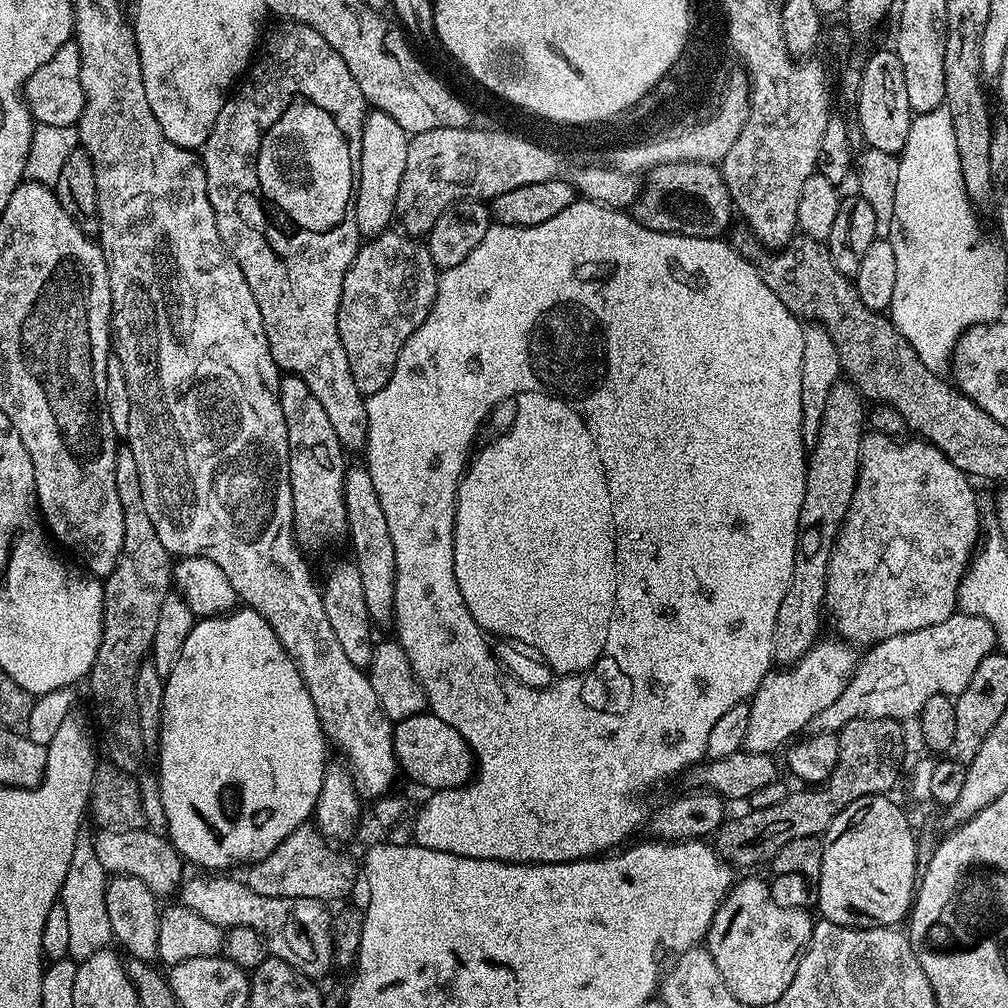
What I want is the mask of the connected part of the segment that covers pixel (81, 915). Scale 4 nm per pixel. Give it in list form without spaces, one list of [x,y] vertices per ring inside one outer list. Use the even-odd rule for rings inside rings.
[[[82,834],[76,840],[70,867],[63,879],[60,891],[59,903],[64,906],[69,923],[69,952],[68,956],[79,962],[90,955],[103,951],[112,940],[110,920],[106,913],[105,886],[108,881],[108,873],[94,853],[91,837]]]

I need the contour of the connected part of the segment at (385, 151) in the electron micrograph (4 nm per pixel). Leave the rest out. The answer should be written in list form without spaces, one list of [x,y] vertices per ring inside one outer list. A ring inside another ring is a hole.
[[[369,111],[362,126],[362,154],[356,178],[356,209],[354,223],[361,237],[371,238],[389,231],[396,214],[395,199],[402,174],[405,173],[407,146],[410,133],[402,130],[394,118],[385,112]]]

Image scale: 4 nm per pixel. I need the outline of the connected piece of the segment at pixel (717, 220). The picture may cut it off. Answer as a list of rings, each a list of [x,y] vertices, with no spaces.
[[[698,162],[663,164],[647,173],[645,180],[635,204],[630,208],[632,219],[642,226],[665,234],[706,238],[709,242],[723,237],[720,235],[733,227],[732,199],[717,165]]]

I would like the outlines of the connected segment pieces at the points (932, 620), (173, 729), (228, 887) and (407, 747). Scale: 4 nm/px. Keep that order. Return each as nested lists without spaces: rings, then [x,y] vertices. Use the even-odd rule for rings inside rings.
[[[872,430],[860,442],[858,482],[854,490],[854,498],[850,502],[848,513],[840,527],[840,533],[836,535],[836,545],[828,563],[828,585],[824,595],[824,607],[827,615],[832,615],[832,624],[836,627],[835,635],[839,639],[847,640],[853,646],[879,644],[881,640],[891,636],[922,630],[922,626],[938,626],[938,622],[946,622],[946,618],[950,618],[952,613],[957,611],[960,583],[982,540],[982,535],[980,536],[980,504],[976,501],[975,490],[972,489],[973,481],[965,472],[958,470],[958,466],[954,466],[954,462],[950,462],[950,458],[946,458],[946,454],[942,454],[942,450],[938,450],[923,438],[911,439],[901,442],[899,439],[883,436],[880,432]]]
[[[240,606],[222,616],[197,619],[186,637],[186,642],[182,642],[182,650],[178,654],[178,662],[174,662],[174,670],[170,670],[164,682],[158,757],[160,756],[160,808],[164,811],[165,822],[168,823],[168,839],[189,865],[197,864],[204,868],[200,870],[232,870],[228,868],[235,864],[251,866],[266,858],[266,854],[274,851],[287,836],[294,834],[294,830],[309,823],[310,817],[315,813],[326,767],[324,744],[326,745],[324,727],[314,710],[310,690],[306,690],[306,682],[302,682],[298,666],[292,661],[290,654],[286,654],[282,642],[278,642],[278,634],[274,634],[270,622],[266,622],[262,614],[250,607]]]
[[[204,874],[202,878],[196,876],[185,879],[178,889],[179,903],[185,908],[194,910],[194,914],[202,914],[206,922],[214,922],[222,929],[234,926],[250,926],[264,939],[271,955],[278,957],[282,962],[294,966],[303,976],[321,978],[334,968],[332,950],[332,921],[333,913],[328,913],[329,905],[314,898],[266,898],[262,894],[254,894],[250,886],[243,879],[231,880],[228,874]]]
[[[430,710],[414,714],[405,720],[395,721],[392,729],[394,754],[401,773],[404,772],[416,784],[427,790],[462,788],[474,775],[472,747],[454,730],[454,726],[442,722]]]

